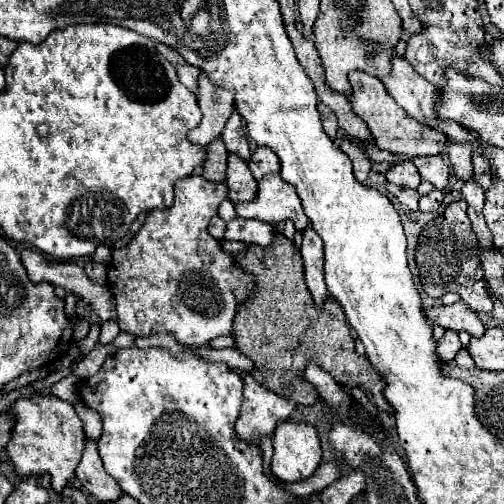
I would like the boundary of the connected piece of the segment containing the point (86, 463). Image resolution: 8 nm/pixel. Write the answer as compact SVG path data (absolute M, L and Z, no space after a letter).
M84 439L84 453L80 457L80 465L76 467L76 477L82 483L82 487L98 501L106 503L122 493L118 483L104 471L96 441L92 439Z

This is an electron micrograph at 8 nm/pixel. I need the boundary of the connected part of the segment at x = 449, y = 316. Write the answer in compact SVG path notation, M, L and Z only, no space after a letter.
M462 301L442 307L430 307L426 309L426 317L434 325L452 331L468 331L472 337L480 337L484 333L484 325L478 319L478 315L472 309L468 309L468 305L464 305Z

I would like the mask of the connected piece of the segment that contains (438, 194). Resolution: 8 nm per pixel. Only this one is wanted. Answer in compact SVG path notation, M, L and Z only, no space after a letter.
M440 189L430 191L428 195L420 197L420 211L436 211L444 203L444 193Z

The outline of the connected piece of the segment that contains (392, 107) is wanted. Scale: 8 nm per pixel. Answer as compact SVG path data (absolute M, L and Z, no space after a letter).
M354 71L354 73L348 75L348 79L350 79L352 89L354 89L352 99L350 99L352 109L354 109L354 113L358 113L368 123L368 127L374 135L374 141L380 149L390 151L390 153L402 153L402 155L408 155L408 157L440 155L440 151L444 149L444 145L448 141L444 137L444 133L436 131L428 125L422 125L420 121L410 117L400 105L396 105L396 101L390 97L388 89L384 87L384 83L378 77Z

